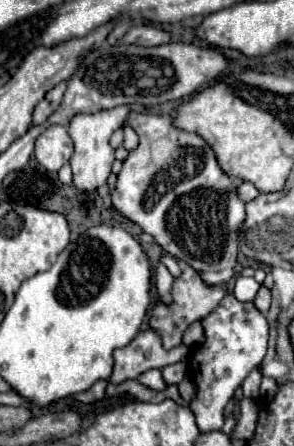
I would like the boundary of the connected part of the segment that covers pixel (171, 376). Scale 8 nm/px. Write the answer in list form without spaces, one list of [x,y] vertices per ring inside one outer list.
[[[173,363],[173,365],[163,367],[163,381],[165,381],[167,385],[181,383],[183,377],[185,377],[185,363]]]

